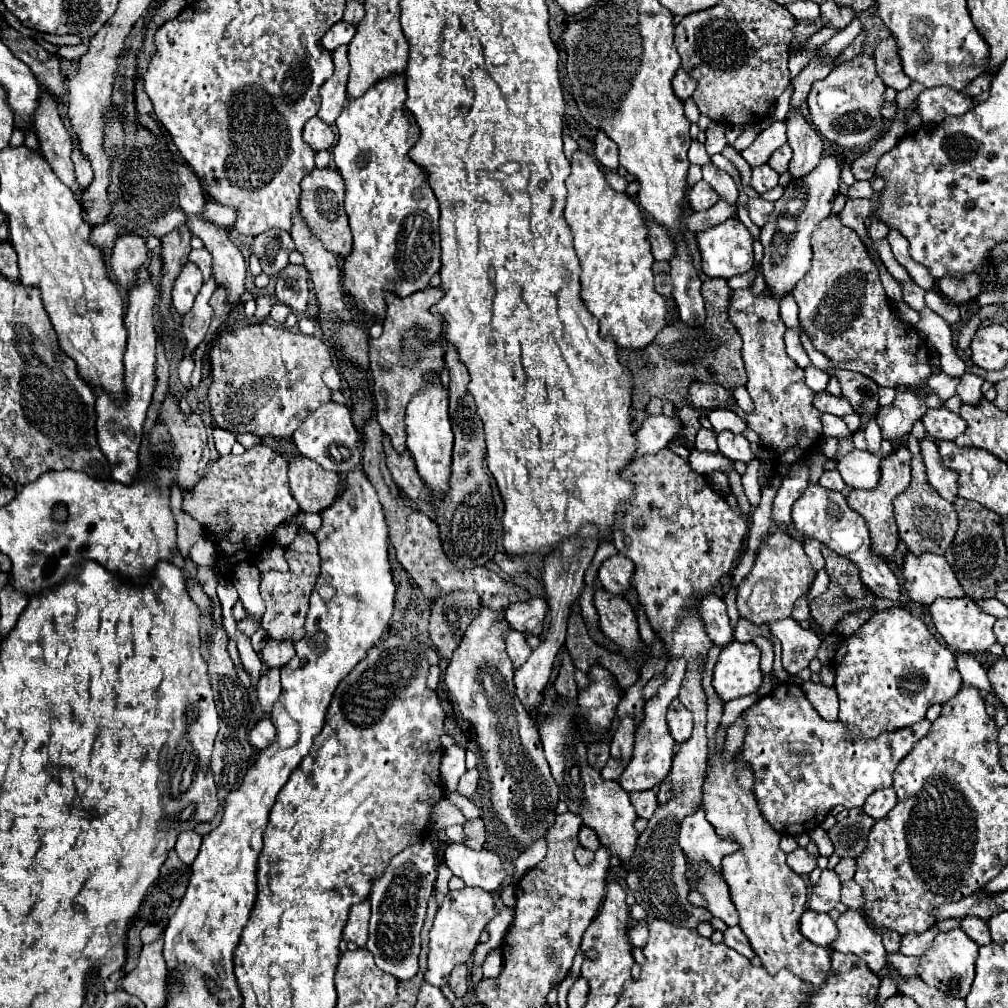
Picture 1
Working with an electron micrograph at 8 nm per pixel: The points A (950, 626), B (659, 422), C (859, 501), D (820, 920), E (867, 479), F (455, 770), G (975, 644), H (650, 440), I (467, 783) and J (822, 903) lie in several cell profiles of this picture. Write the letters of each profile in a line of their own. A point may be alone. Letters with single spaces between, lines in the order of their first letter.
A G
B H
C
D
E
F
I
J

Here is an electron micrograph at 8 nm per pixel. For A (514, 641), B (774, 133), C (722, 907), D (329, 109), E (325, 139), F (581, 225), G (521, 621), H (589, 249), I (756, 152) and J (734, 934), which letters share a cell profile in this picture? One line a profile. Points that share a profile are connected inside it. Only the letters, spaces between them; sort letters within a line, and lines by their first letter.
A
B I
C
D
E
F H
G
J

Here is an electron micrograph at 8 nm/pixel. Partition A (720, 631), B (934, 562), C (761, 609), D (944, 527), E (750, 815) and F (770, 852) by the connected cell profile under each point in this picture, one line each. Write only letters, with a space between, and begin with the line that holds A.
A
B
C
D
E F

